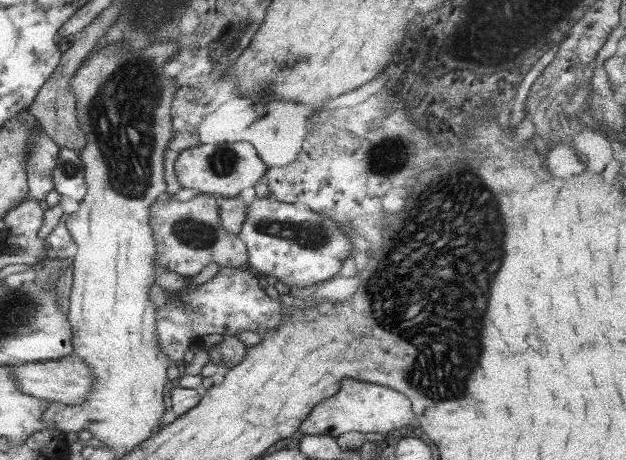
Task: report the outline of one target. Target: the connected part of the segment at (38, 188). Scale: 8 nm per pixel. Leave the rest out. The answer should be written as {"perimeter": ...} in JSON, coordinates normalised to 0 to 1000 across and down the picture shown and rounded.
{"perimeter":[[[54,278],[51,296],[45,300],[42,343],[38,343],[38,376],[45,424],[54,435],[70,433],[83,413],[83,365],[89,357],[93,317],[77,300],[67,278]]]}

